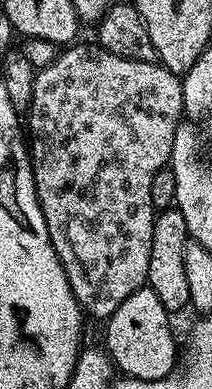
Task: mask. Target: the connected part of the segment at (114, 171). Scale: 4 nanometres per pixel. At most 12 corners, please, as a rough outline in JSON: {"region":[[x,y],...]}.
{"region":[[72,44],[25,117],[84,314],[147,285],[184,120],[158,63]]}

